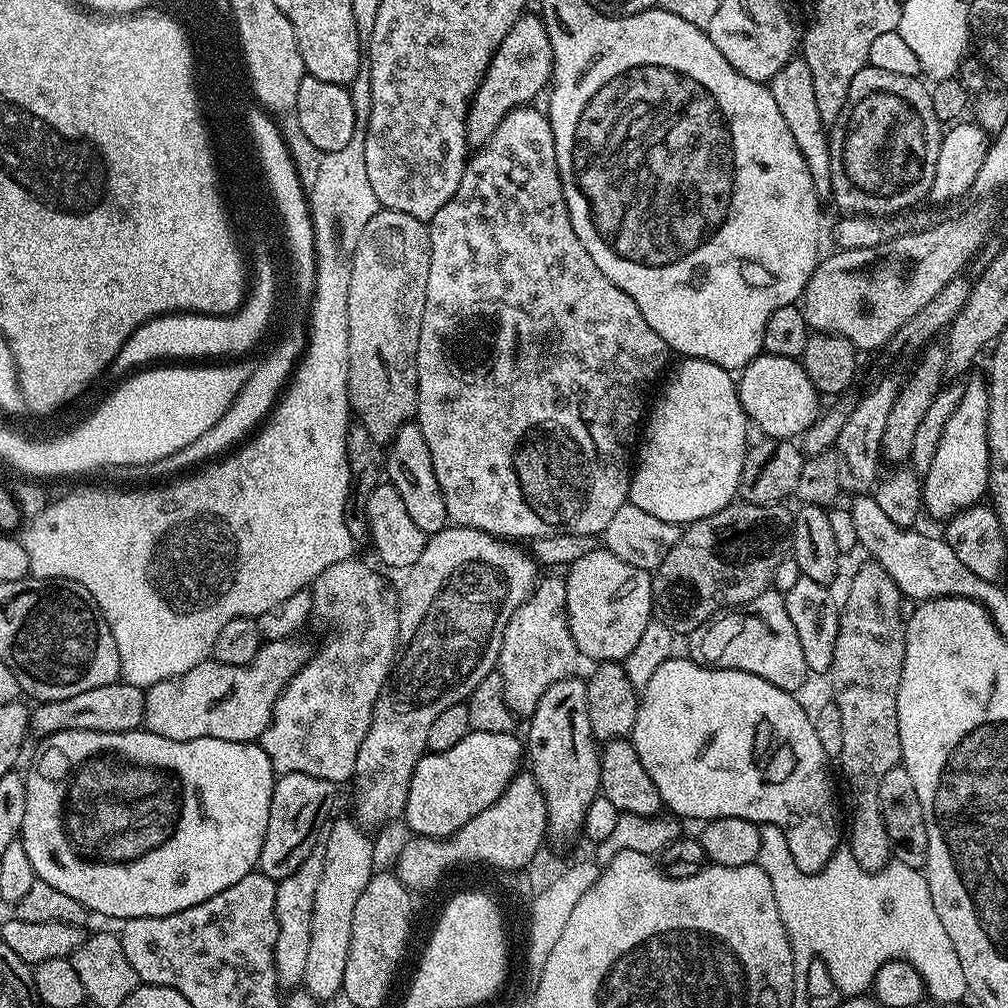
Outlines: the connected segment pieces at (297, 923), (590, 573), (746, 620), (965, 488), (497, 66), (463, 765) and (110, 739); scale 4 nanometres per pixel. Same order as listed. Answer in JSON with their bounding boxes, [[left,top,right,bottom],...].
[[274,851,323,990],[564,546,653,662],[690,590,810,694],[922,380,988,522],[468,14,552,146],[403,731,522,838],[19,728,277,922]]

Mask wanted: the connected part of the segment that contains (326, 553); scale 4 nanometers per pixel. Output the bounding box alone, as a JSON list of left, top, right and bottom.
[22,70,377,690]

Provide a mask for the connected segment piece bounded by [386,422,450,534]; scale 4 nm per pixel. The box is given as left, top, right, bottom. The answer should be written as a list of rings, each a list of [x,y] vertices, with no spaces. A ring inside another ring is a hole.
[[[409,422],[403,424],[392,437],[386,448],[386,476],[402,494],[402,503],[410,513],[418,530],[433,534],[449,527],[448,511],[442,490],[438,486],[438,478],[434,474],[434,462],[430,458],[430,446],[426,446],[426,438],[422,438],[419,424]]]

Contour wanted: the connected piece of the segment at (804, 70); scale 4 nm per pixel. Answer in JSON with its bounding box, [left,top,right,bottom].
[770,58,832,202]

